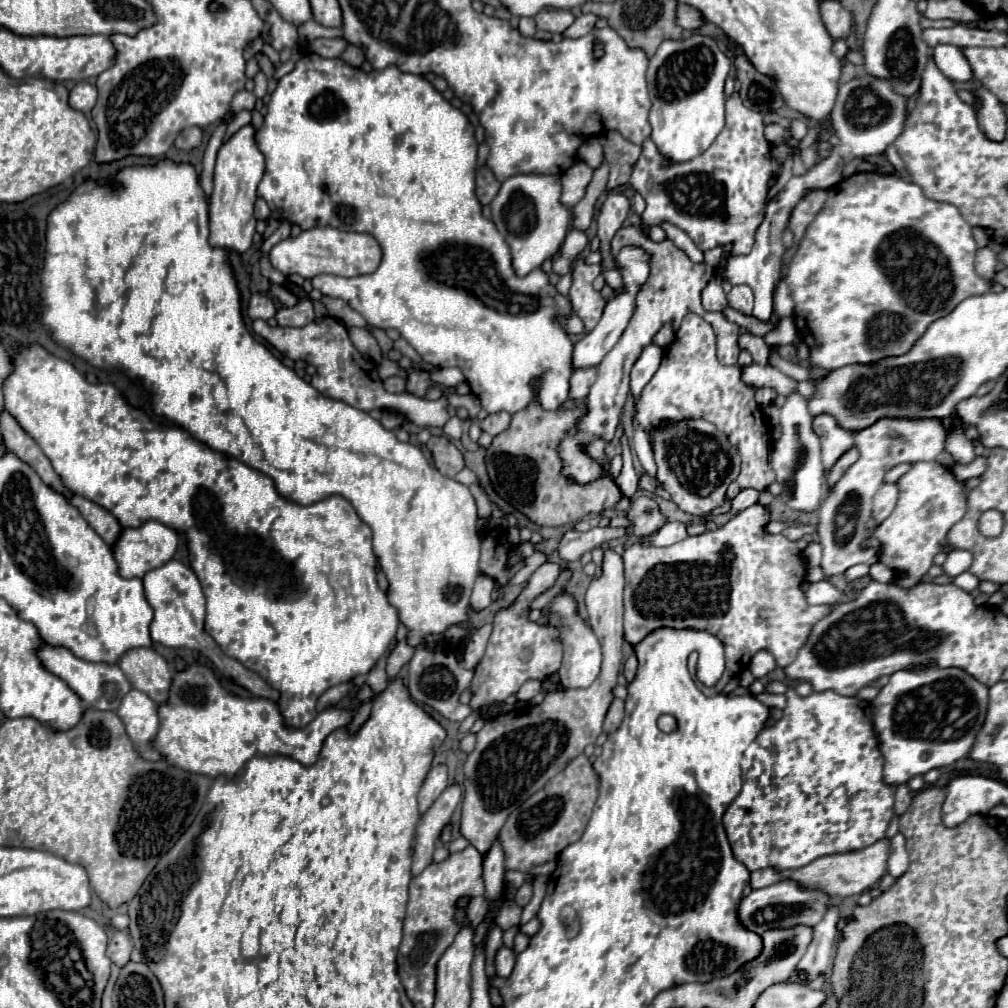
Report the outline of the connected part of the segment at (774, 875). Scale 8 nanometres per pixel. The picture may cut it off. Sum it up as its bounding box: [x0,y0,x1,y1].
[752,868,782,888]

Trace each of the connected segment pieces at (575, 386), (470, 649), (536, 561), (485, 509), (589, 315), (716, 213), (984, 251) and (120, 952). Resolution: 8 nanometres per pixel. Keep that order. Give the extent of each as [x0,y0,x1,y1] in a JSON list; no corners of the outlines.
[[570,366,598,400],[462,624,492,668],[509,551,546,585],[474,489,492,519],[568,260,606,332],[630,86,780,254],[974,246,998,278],[108,932,132,968]]

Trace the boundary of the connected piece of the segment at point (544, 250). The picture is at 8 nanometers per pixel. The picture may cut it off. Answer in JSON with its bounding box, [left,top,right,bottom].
[492,174,570,276]

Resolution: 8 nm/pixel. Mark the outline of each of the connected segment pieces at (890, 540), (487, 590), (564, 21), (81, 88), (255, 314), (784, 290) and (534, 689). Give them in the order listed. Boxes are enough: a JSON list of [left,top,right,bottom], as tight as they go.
[[872,462,968,590],[470,576,494,610],[536,10,576,34],[70,82,98,114],[248,294,276,320],[774,278,794,318],[516,680,542,702]]

